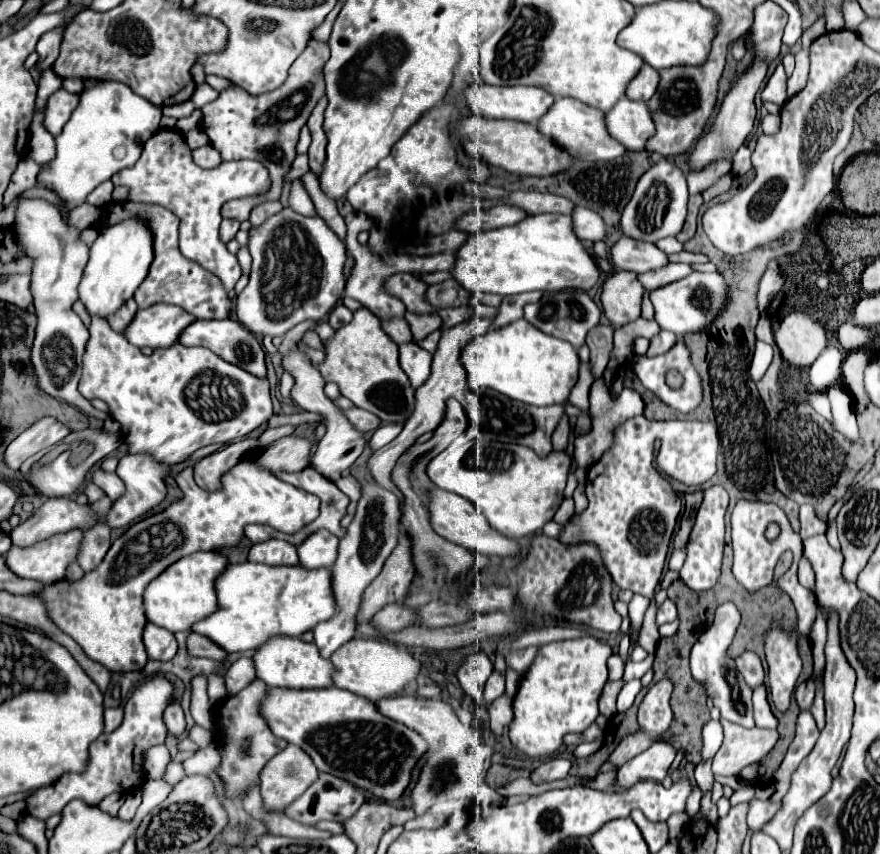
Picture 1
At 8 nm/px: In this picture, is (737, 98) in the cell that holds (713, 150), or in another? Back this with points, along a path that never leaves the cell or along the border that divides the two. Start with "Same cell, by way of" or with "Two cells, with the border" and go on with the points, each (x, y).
Same cell, by way of (726, 127)

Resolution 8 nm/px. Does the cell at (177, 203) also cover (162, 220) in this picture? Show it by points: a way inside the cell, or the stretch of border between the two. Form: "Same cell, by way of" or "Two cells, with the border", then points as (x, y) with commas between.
Two cells, with the border (128, 201), (155, 203), (170, 210), (177, 219), (178, 243), (183, 256), (186, 256), (189, 260), (194, 260), (205, 270), (218, 276), (218, 278)

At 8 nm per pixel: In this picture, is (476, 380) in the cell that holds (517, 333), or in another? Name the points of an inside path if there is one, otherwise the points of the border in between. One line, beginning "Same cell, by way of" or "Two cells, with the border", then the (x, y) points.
Same cell, by way of (516, 350)

